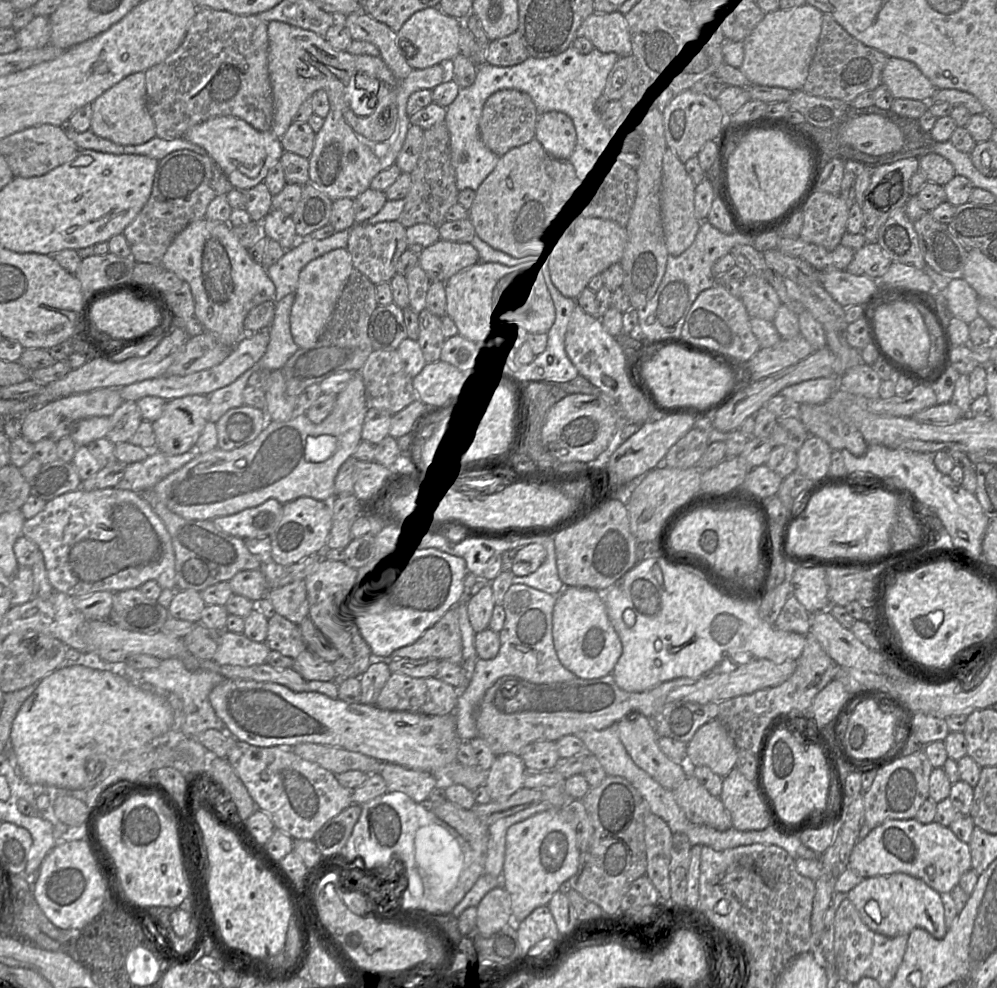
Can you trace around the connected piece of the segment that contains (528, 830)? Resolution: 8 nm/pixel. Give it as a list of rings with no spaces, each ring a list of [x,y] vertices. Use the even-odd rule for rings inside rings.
[[[551,807],[507,830],[502,885],[499,886],[510,895],[514,923],[520,923],[535,908],[547,905],[559,886],[578,869],[580,851],[575,834],[559,809]]]

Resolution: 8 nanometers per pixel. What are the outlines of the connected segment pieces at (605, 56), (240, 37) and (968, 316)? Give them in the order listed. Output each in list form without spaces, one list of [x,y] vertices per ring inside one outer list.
[[[571,45],[564,52],[546,58],[529,57],[514,66],[479,65],[474,83],[459,90],[458,96],[446,109],[445,123],[450,134],[451,163],[455,169],[458,191],[478,189],[493,171],[499,156],[488,149],[479,136],[478,123],[486,100],[503,89],[527,93],[538,114],[558,111],[568,115],[576,131],[576,144],[569,161],[574,166],[581,194],[597,179],[608,165],[608,149],[613,141],[610,127],[600,117],[595,101],[603,93],[607,77],[620,56],[614,52],[602,53],[594,48],[587,54],[579,53]]]
[[[199,7],[182,44],[164,61],[145,71],[146,107],[155,124],[156,136],[164,140],[182,138],[185,133],[195,125],[205,122],[210,118],[219,116],[233,116],[239,118],[261,132],[272,131],[274,100],[268,71],[268,51],[268,23],[261,20],[257,15],[238,15],[226,10]]]
[[[963,278],[948,282],[944,295],[952,315],[965,323],[978,317],[978,295]]]

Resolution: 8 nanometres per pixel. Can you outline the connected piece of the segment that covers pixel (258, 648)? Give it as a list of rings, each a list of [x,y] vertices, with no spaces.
[[[224,630],[213,659],[220,665],[249,667],[267,663],[270,651],[265,642],[255,642],[244,633]]]

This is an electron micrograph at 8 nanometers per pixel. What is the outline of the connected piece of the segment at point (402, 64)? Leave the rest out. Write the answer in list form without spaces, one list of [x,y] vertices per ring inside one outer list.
[[[364,11],[347,16],[345,26],[353,40],[367,41],[380,51],[380,57],[398,81],[405,79],[413,70],[407,63],[405,52],[398,43],[397,32]]]

